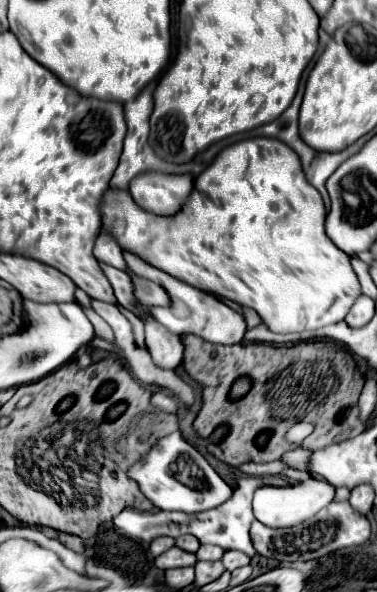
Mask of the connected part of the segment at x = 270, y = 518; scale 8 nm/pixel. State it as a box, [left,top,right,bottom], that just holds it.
[253,479,335,527]

